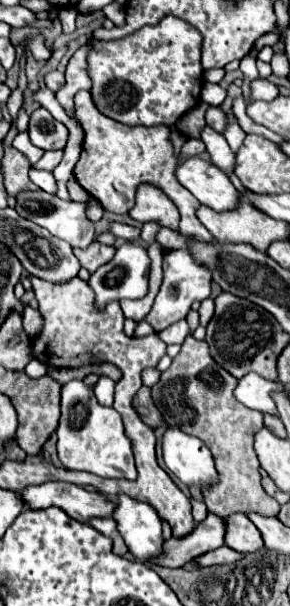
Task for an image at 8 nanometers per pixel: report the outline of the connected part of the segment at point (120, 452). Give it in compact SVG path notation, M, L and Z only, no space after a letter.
M71 379L61 385L61 421L57 437L57 451L65 469L87 471L99 477L123 477L129 481L137 477L133 445L125 435L121 415L113 407L99 405L93 387L87 387L83 379Z

